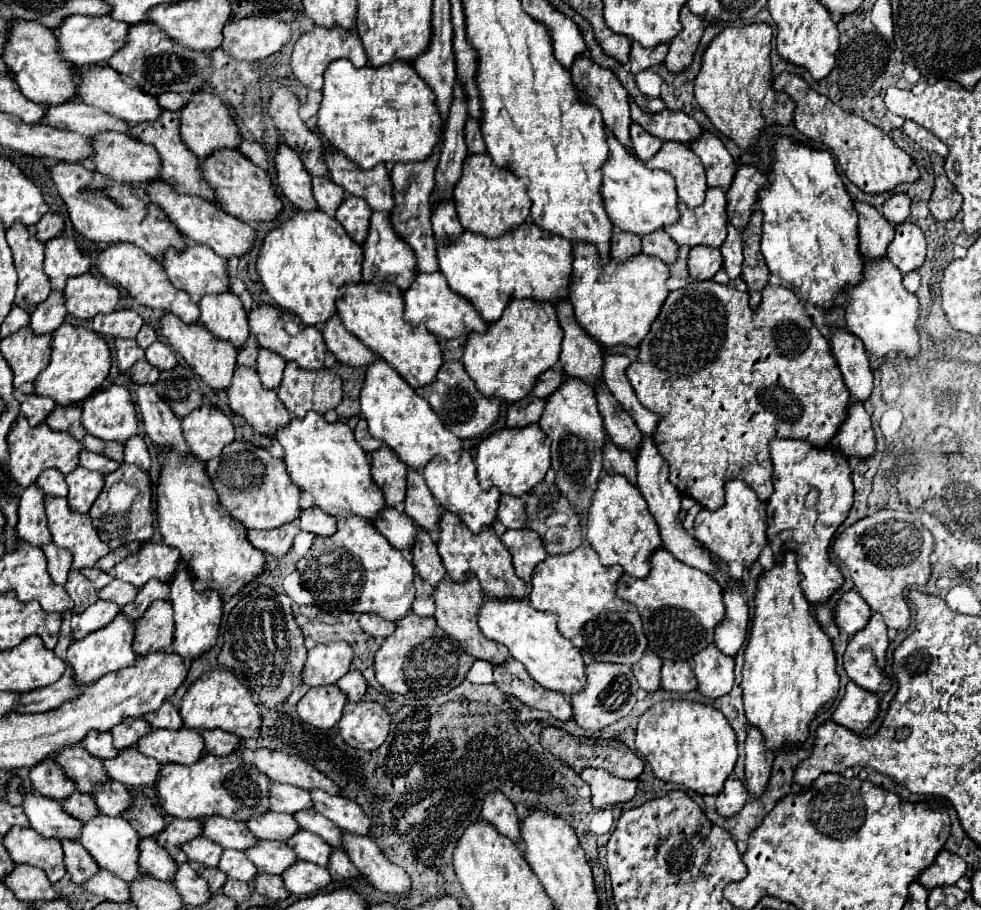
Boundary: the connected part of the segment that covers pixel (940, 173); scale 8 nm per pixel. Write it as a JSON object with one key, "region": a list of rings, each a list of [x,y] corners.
{"region":[[[932,153],[930,159],[932,159],[934,175],[936,175],[936,185],[934,185],[934,193],[928,207],[938,221],[950,221],[958,215],[962,207],[962,195],[954,189],[954,185],[948,181],[944,173],[944,157]]]}

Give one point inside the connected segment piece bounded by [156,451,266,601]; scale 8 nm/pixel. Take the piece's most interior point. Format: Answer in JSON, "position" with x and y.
{"position":[215,549]}

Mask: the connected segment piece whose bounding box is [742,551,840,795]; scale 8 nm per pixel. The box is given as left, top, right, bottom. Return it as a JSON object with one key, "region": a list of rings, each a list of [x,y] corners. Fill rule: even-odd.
{"region":[[[790,551],[784,553],[782,563],[776,563],[772,571],[764,571],[758,579],[756,615],[742,669],[744,713],[752,725],[746,739],[746,789],[750,795],[766,791],[774,761],[774,755],[768,755],[768,751],[778,753],[802,745],[808,739],[810,723],[824,711],[822,705],[834,703],[840,687],[832,643],[812,615],[800,581],[796,555]],[[754,727],[760,729],[764,739]],[[764,743],[768,751],[764,751]]]}

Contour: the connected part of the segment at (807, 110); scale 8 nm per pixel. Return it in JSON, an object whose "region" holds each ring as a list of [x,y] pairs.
{"region":[[[778,75],[774,81],[774,91],[786,93],[796,103],[796,129],[808,139],[820,141],[828,149],[832,149],[840,163],[840,169],[860,191],[880,195],[892,191],[900,183],[914,183],[920,179],[920,171],[910,159],[910,155],[906,151],[900,151],[900,147],[896,147],[888,135],[884,135],[878,127],[872,127],[866,119],[860,119],[858,115],[836,107],[836,103],[832,103],[828,97],[818,95],[800,75]]]}

